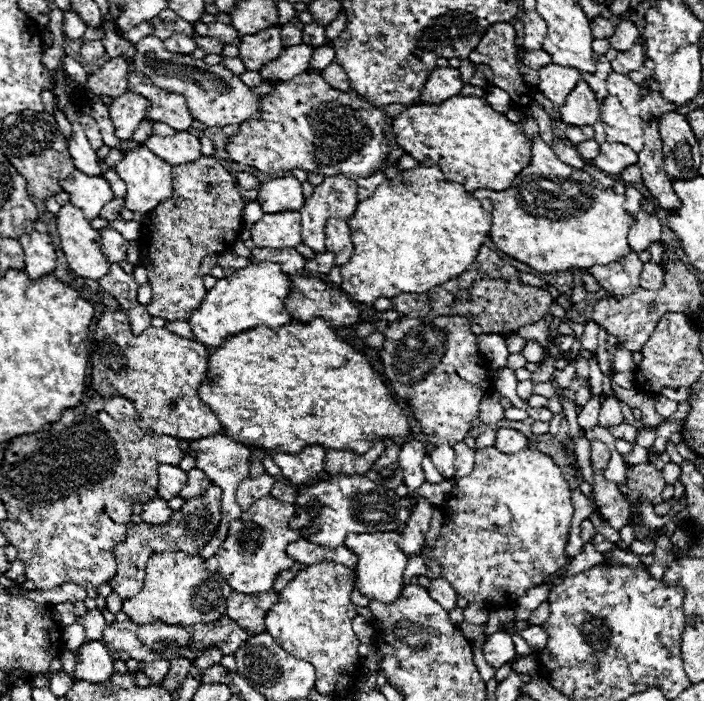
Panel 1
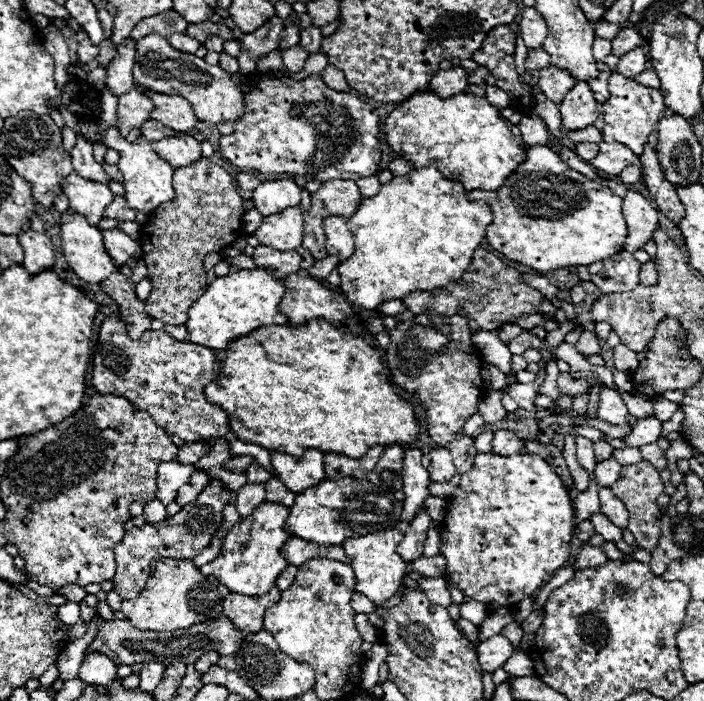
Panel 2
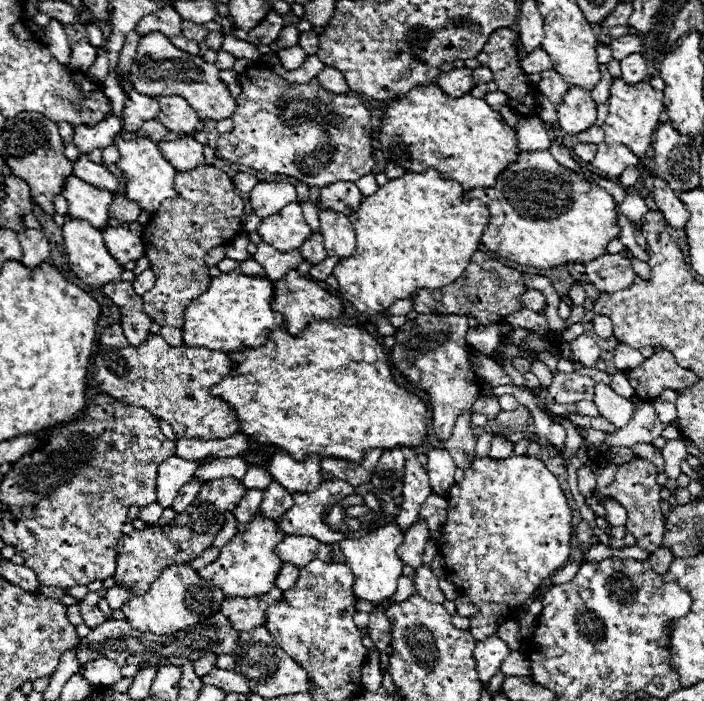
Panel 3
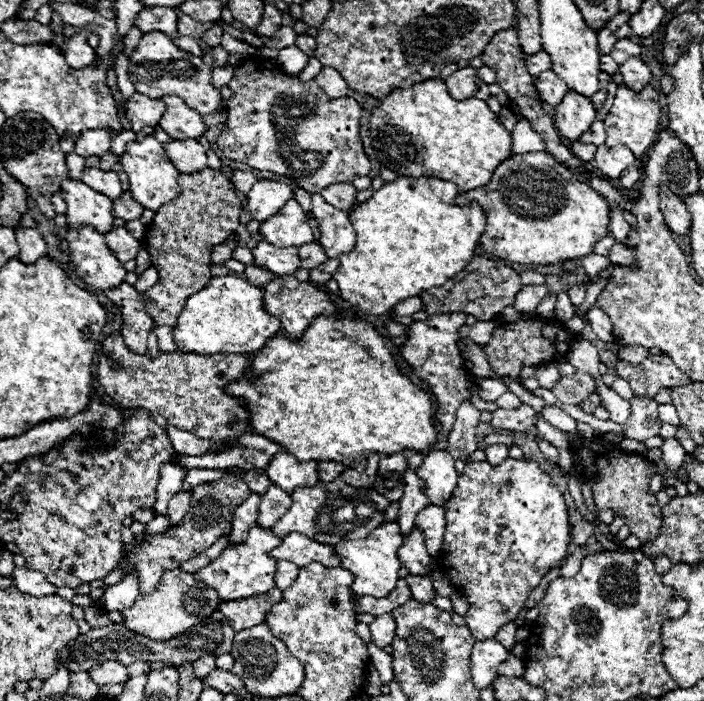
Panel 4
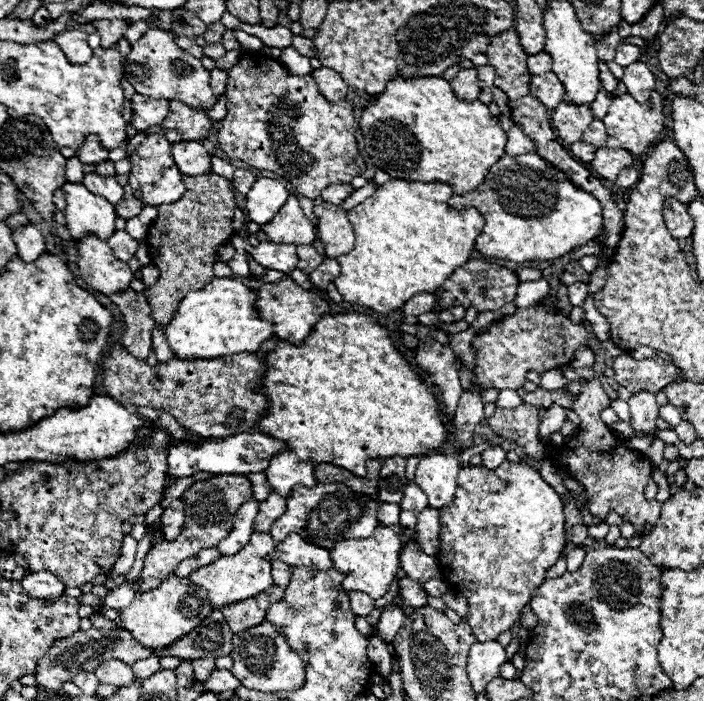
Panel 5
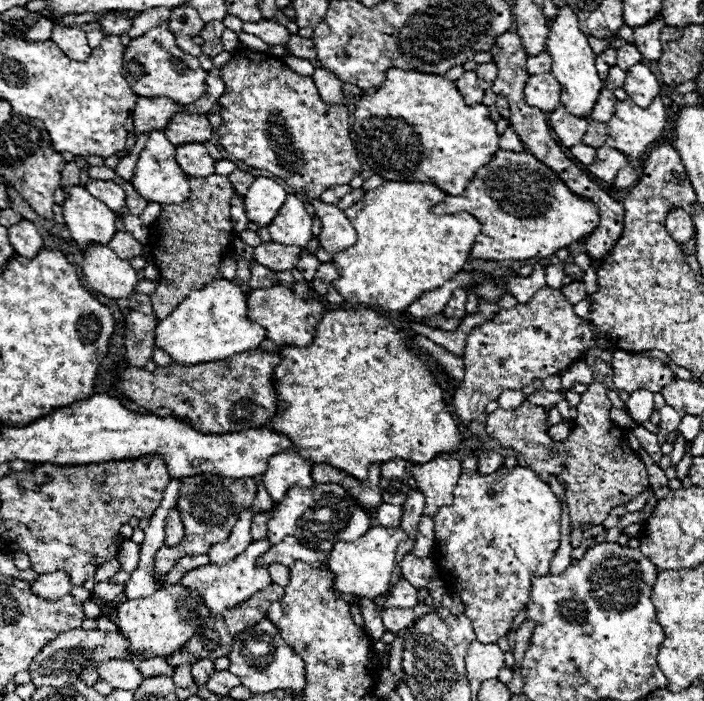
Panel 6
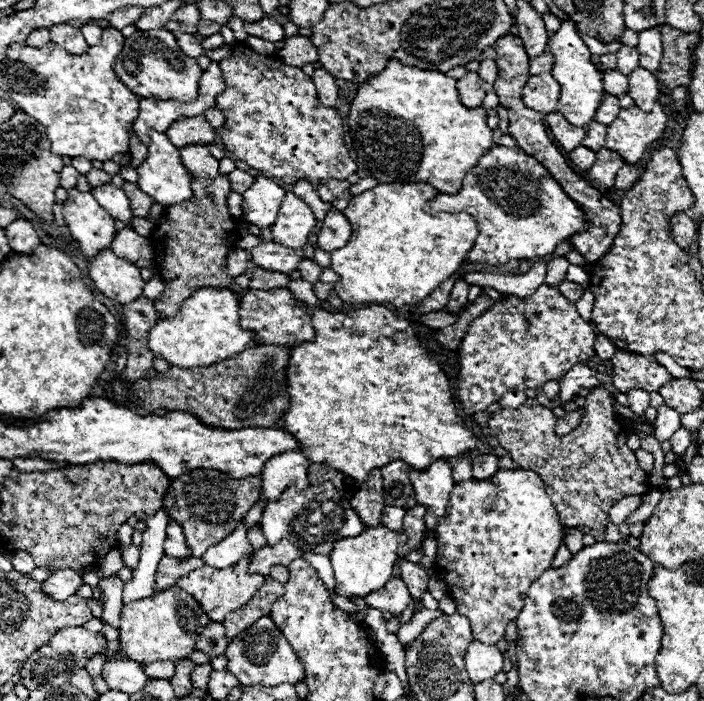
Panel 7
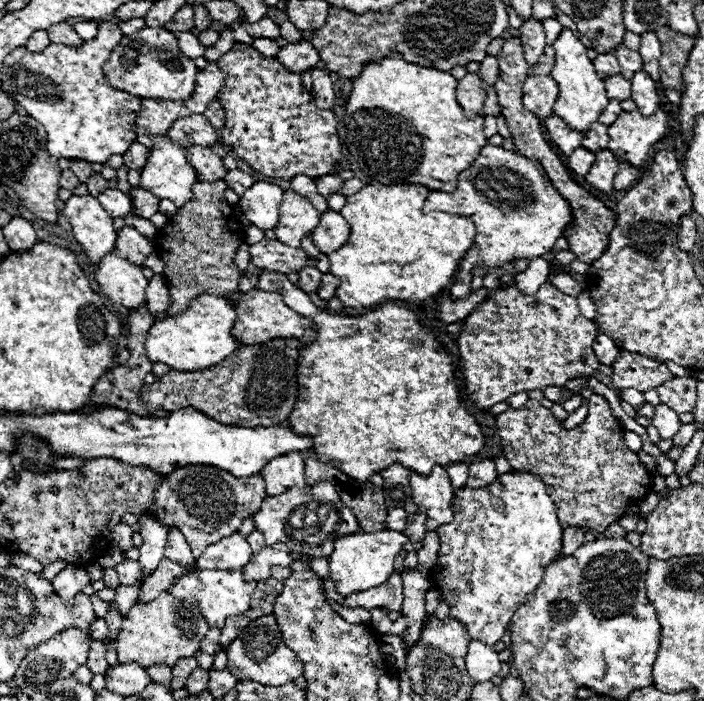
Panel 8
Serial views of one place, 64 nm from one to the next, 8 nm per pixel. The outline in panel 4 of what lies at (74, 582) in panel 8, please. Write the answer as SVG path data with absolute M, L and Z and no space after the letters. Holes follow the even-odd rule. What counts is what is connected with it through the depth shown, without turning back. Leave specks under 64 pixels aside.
M16 568L12 580L14 580L14 584L18 584L18 588L22 588L22 592L26 592L30 596L56 594L56 586L50 584L42 572L34 572L28 568Z

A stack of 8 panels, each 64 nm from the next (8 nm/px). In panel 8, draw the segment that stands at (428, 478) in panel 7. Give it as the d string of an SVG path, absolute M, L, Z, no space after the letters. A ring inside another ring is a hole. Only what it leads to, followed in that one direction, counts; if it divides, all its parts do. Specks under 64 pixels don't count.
M434 466L430 476L412 474L410 476L412 486L412 500L418 506L418 512L426 514L428 518L436 520L438 526L448 524L454 516L452 512L452 484L446 474L446 468Z

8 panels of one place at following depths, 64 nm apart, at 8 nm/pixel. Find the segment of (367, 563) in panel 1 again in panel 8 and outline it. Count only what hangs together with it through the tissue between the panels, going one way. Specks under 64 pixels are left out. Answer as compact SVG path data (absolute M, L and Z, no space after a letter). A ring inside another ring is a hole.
M380 530L372 534L358 532L358 534L346 534L336 538L334 552L328 556L330 578L336 582L336 592L340 596L350 596L352 592L362 592L384 584L392 574L394 560L406 542L408 542L406 534L392 532L392 530Z

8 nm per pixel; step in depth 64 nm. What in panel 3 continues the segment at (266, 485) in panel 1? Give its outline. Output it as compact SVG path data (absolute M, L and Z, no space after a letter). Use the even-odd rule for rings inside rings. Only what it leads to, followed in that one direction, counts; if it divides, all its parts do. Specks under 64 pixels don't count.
M248 490L248 494L242 498L242 502L234 508L238 532L246 532L246 524L250 524L250 520L258 514L260 502L262 502L262 492L260 490Z

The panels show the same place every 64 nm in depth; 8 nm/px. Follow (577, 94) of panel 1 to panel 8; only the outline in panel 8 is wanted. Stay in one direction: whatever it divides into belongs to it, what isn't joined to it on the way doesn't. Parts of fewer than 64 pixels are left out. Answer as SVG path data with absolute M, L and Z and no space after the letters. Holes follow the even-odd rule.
M548 116L544 120L544 128L552 140L552 144L564 154L564 156L570 156L576 148L580 148L580 142L582 142L582 134L580 132L574 132L572 128L566 128L566 124L562 120L558 120L558 116Z

